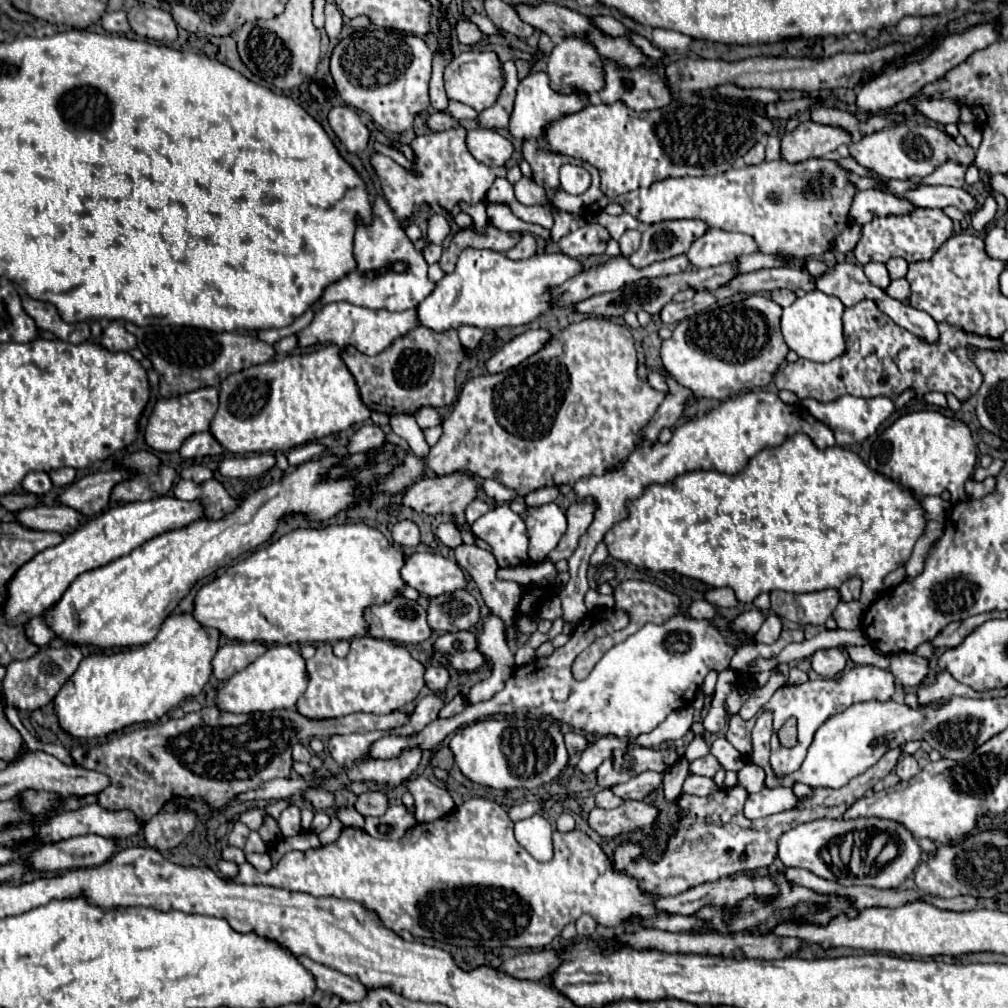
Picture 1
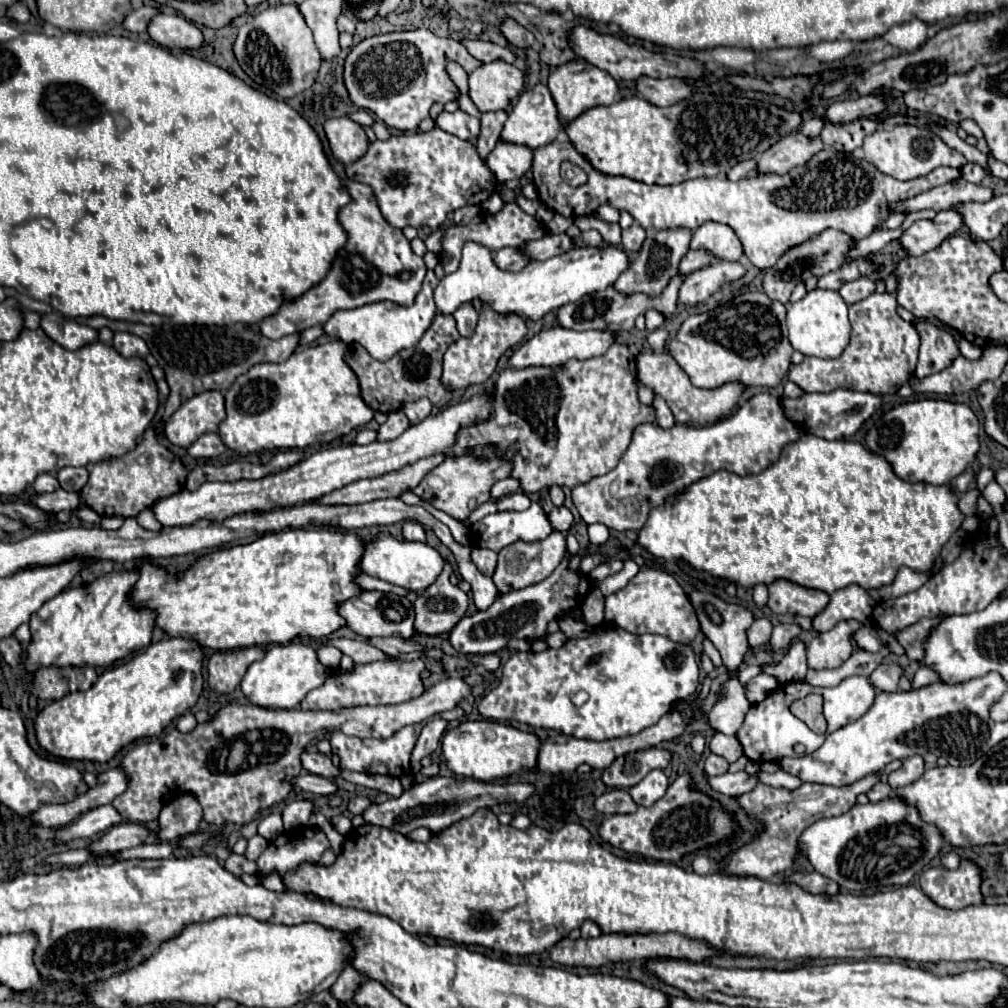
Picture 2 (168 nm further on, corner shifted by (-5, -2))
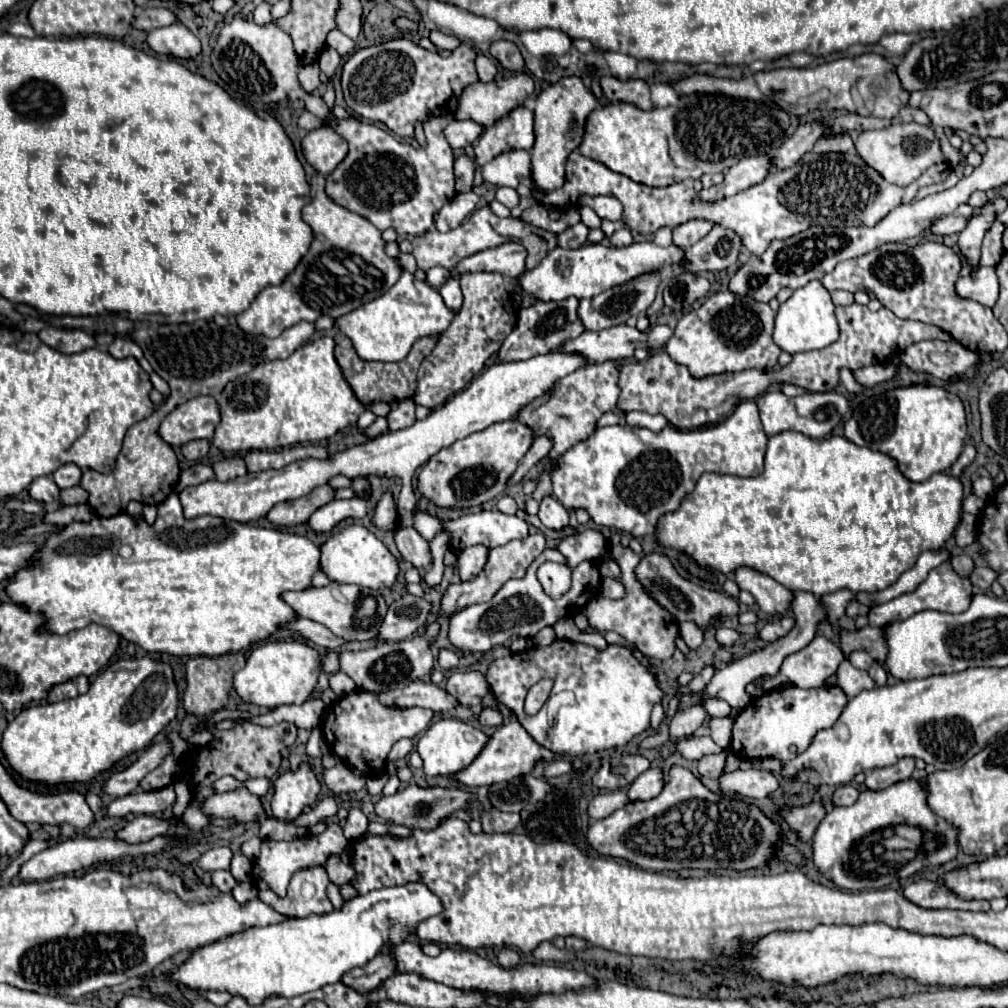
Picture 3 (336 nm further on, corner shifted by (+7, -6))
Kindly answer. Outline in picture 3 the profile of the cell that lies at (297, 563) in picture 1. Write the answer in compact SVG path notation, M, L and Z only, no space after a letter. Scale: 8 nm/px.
M173 492L157 506L153 528L145 520L133 522L125 512L105 520L71 522L65 530L47 538L41 546L41 560L45 560L41 568L17 572L7 586L7 594L17 604L43 612L49 632L65 634L95 622L139 644L149 654L223 656L267 640L275 630L297 618L297 612L283 600L283 594L287 590L311 588L311 578L321 568L321 550L305 536L273 528L257 528L213 516L185 520L179 496Z

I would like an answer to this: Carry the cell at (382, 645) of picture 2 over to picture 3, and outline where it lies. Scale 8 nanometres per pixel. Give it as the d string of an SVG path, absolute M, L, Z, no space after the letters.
M297 618L295 622L291 622L287 626L289 630L295 630L303 636L307 636L313 644L317 644L319 648L329 648L329 650L337 650L345 644L345 640L341 640L339 636L335 636L329 628L325 628L323 624L317 624L313 620L307 620L307 618Z

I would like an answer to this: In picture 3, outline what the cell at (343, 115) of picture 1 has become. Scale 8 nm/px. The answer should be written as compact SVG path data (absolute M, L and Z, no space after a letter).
M321 126L317 130L307 132L307 136L301 142L301 148L307 162L317 172L327 176L337 168L337 164L341 164L341 160L345 160L349 146L347 140L333 128Z

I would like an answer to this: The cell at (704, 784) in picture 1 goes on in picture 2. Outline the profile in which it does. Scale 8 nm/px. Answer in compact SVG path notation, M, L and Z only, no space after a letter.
M727 772L727 774L721 774L721 776L709 778L709 784L713 786L713 790L717 790L721 794L741 796L745 792L751 792L759 784L759 778L749 776L747 772L735 772L735 774Z

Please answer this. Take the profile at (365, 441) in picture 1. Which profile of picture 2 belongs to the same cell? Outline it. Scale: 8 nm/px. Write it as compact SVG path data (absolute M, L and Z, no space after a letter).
M401 410L391 412L389 414L389 420L379 426L379 440L393 440L393 438L401 436L409 426L411 424L409 424L407 416Z

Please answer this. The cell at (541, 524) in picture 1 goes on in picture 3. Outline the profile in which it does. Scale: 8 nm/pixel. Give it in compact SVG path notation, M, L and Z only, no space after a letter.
M545 496L541 500L539 520L543 522L545 528L563 530L569 524L569 512L567 512L567 508L555 496Z

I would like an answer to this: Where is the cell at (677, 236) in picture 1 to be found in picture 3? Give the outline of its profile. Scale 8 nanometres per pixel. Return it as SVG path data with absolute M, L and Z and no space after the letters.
M647 272L647 274L641 274L625 284L619 284L619 286L605 290L603 294L595 296L593 300L581 300L579 312L581 312L581 320L583 320L585 328L587 330L603 330L603 328L611 328L617 324L625 324L625 320L629 316L639 316L641 312L645 312L653 304L657 290L659 290L659 284L661 284L661 274Z

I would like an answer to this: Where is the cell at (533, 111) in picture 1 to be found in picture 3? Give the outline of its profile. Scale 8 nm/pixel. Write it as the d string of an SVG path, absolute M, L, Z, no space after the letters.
M521 104L481 134L475 146L475 160L479 166L483 166L487 160L499 156L501 152L507 152L509 148L531 150L533 142L533 110Z

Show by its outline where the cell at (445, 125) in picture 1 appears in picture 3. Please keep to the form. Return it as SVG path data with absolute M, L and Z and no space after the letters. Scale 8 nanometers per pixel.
M451 120L443 130L443 134L453 150L471 146L481 136L481 132L483 132L483 128L479 124L475 124L473 120L463 120L463 122Z

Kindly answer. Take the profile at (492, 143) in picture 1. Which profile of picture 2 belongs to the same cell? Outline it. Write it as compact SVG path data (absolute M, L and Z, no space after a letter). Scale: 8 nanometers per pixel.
M497 142L495 150L485 160L485 164L499 182L521 178L531 168L531 162L533 162L531 148L509 142Z

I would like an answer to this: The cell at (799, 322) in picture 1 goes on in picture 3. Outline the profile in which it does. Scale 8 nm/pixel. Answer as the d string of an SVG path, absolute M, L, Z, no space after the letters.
M811 280L807 286L797 288L793 292L793 296L779 306L777 316L775 316L773 342L789 354L827 348L829 344L833 344L839 338L839 328L837 328L833 310L835 310L835 306L831 302L829 292L823 288L823 284L819 280Z

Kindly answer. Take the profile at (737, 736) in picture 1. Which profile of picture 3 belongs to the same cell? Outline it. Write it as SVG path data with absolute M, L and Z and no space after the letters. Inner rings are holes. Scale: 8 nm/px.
M821 686L821 688L791 688L791 692L771 690L763 696L753 698L735 718L731 752L739 760L791 760L793 756L807 750L813 736L819 730L831 728L841 712L845 710L849 698L839 686ZM791 704L791 708L787 708Z

